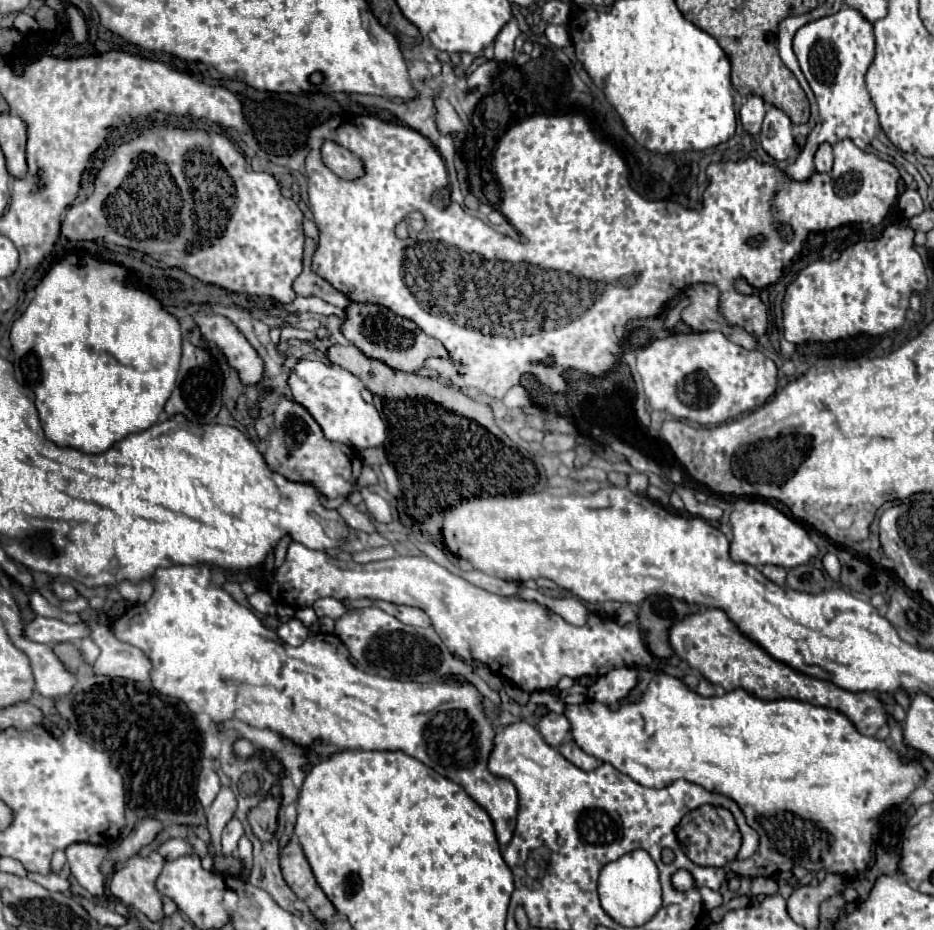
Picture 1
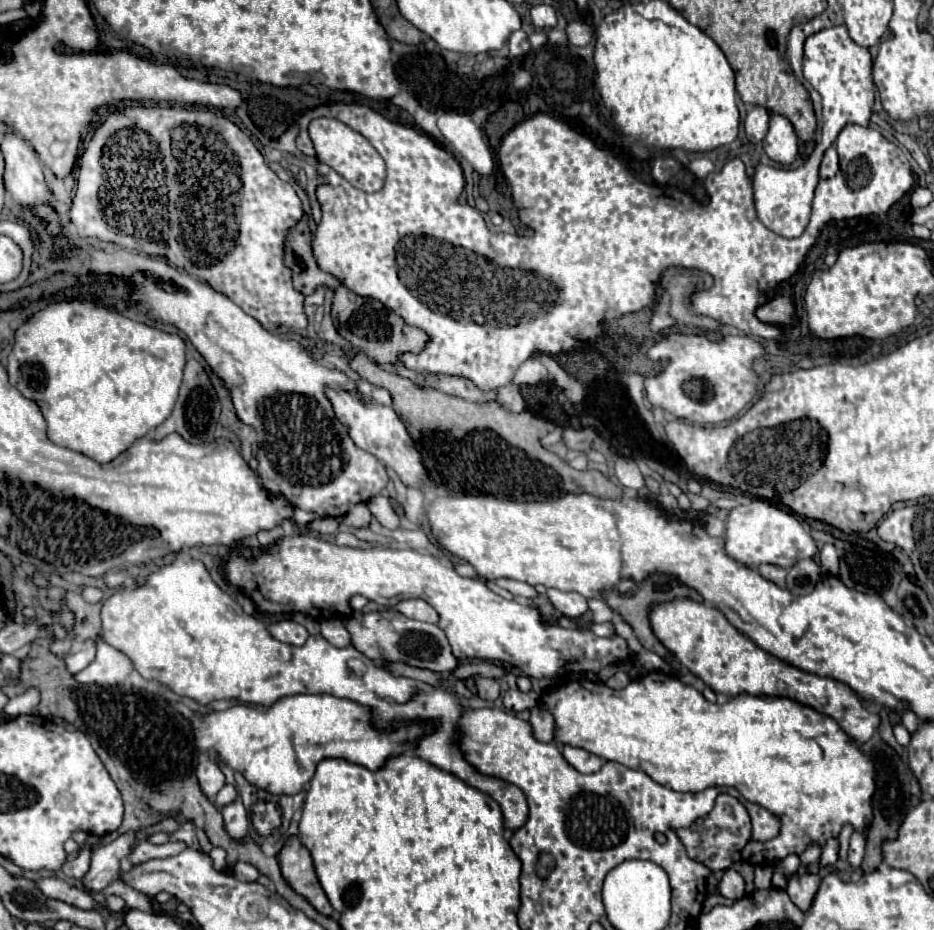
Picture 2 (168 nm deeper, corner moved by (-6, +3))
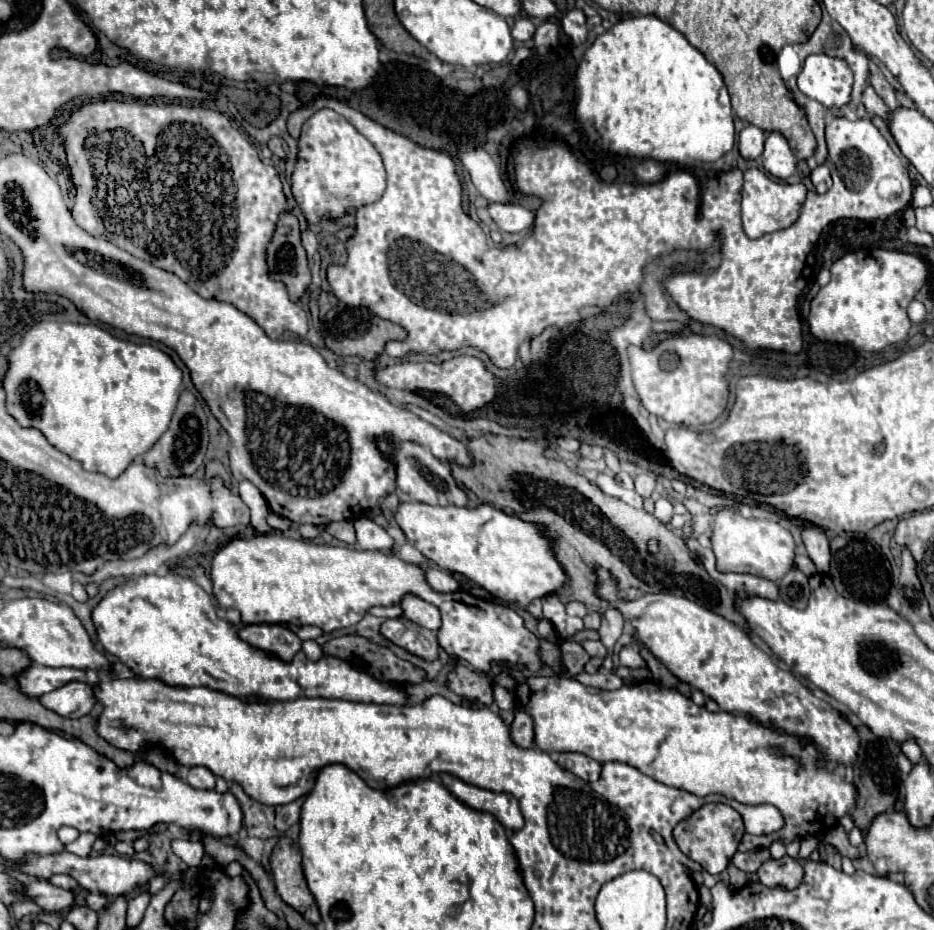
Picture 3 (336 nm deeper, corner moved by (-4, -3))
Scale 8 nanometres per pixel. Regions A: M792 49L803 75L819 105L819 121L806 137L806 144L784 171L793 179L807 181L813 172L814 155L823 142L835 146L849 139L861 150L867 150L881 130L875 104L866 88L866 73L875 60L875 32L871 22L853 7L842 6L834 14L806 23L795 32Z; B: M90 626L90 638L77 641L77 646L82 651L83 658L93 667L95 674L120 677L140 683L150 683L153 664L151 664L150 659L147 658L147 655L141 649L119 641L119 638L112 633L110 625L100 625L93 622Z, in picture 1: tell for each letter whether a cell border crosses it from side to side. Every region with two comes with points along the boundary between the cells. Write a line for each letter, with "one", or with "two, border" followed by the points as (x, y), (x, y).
A: one
B: two, border (90, 637), (99, 648), (98, 656), (92, 665)

